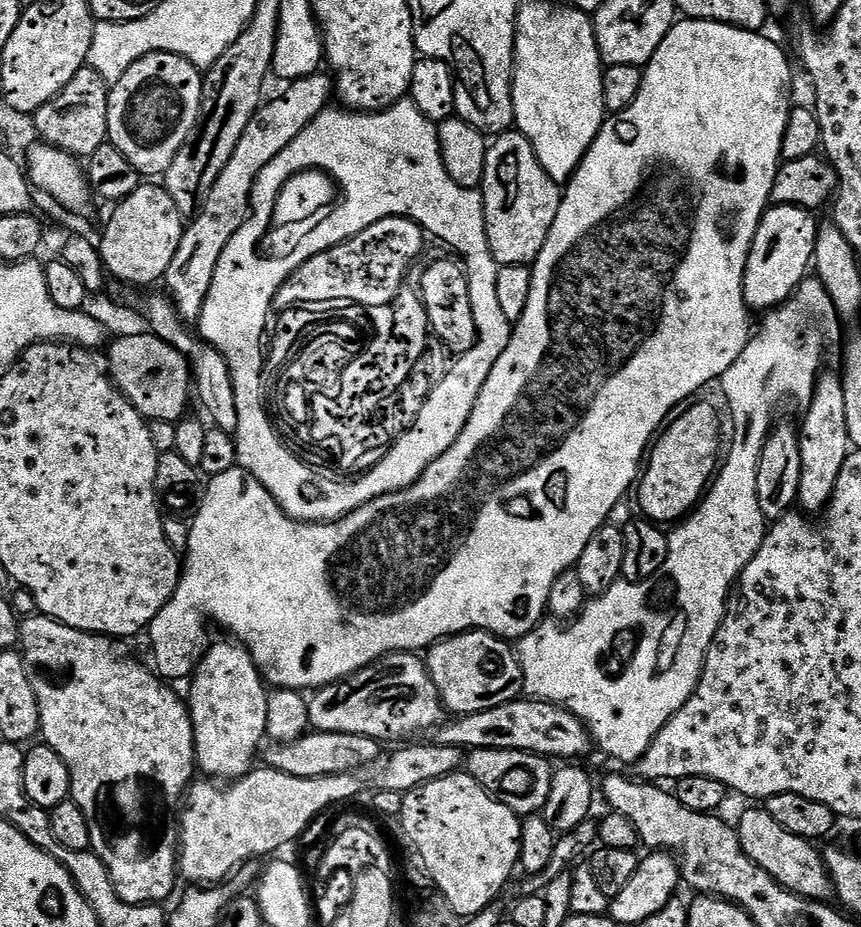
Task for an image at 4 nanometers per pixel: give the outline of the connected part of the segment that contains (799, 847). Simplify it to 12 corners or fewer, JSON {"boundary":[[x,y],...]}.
{"boundary":[[767,807],[735,821],[742,850],[788,892],[827,901],[821,849]]}

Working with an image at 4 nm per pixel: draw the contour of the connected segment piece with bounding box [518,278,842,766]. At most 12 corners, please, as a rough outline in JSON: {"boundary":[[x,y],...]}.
{"boundary":[[822,282],[722,378],[732,449],[654,578],[520,637],[524,692],[628,766],[762,546],[758,462],[842,340]]}

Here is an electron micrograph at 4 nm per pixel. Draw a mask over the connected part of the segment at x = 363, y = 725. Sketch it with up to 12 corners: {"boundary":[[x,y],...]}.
{"boundary":[[394,652],[315,689],[315,731],[400,742],[446,716],[427,663]]}

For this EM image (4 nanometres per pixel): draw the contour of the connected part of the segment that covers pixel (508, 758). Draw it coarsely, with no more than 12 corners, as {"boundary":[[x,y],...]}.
{"boundary":[[473,748],[466,771],[521,818],[543,813],[553,765]]}

